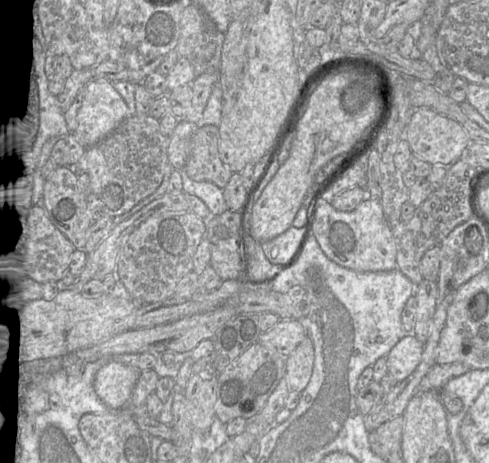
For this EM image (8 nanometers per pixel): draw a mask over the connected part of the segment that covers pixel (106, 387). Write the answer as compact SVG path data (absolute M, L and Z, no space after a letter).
M110 361L95 374L93 386L97 396L110 408L124 408L137 382L137 368Z

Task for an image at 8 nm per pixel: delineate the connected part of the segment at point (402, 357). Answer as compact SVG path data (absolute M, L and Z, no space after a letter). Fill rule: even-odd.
M407 332L390 350L387 358L388 373L396 382L401 382L411 375L419 365L423 345L412 332Z

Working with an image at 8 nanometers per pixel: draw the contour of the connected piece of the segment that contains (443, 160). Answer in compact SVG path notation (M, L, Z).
M414 108L404 133L414 155L431 165L452 165L460 159L471 142L467 132L456 121L431 109Z

